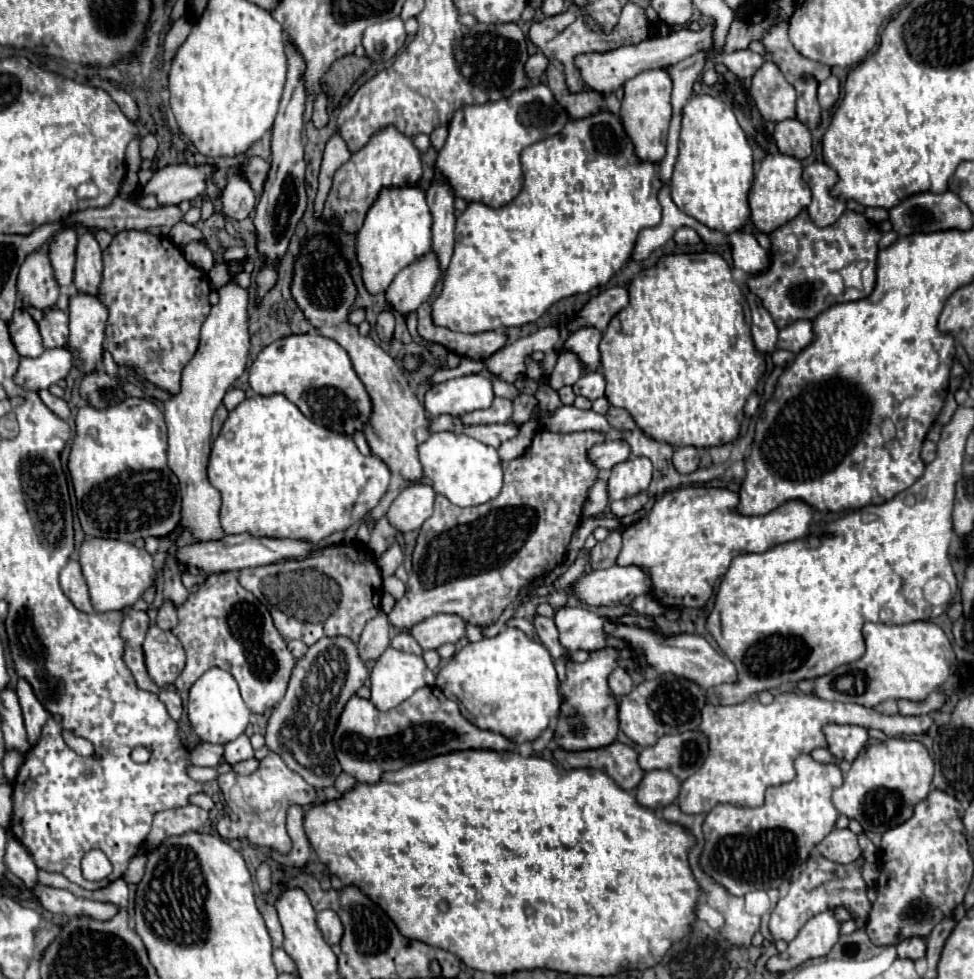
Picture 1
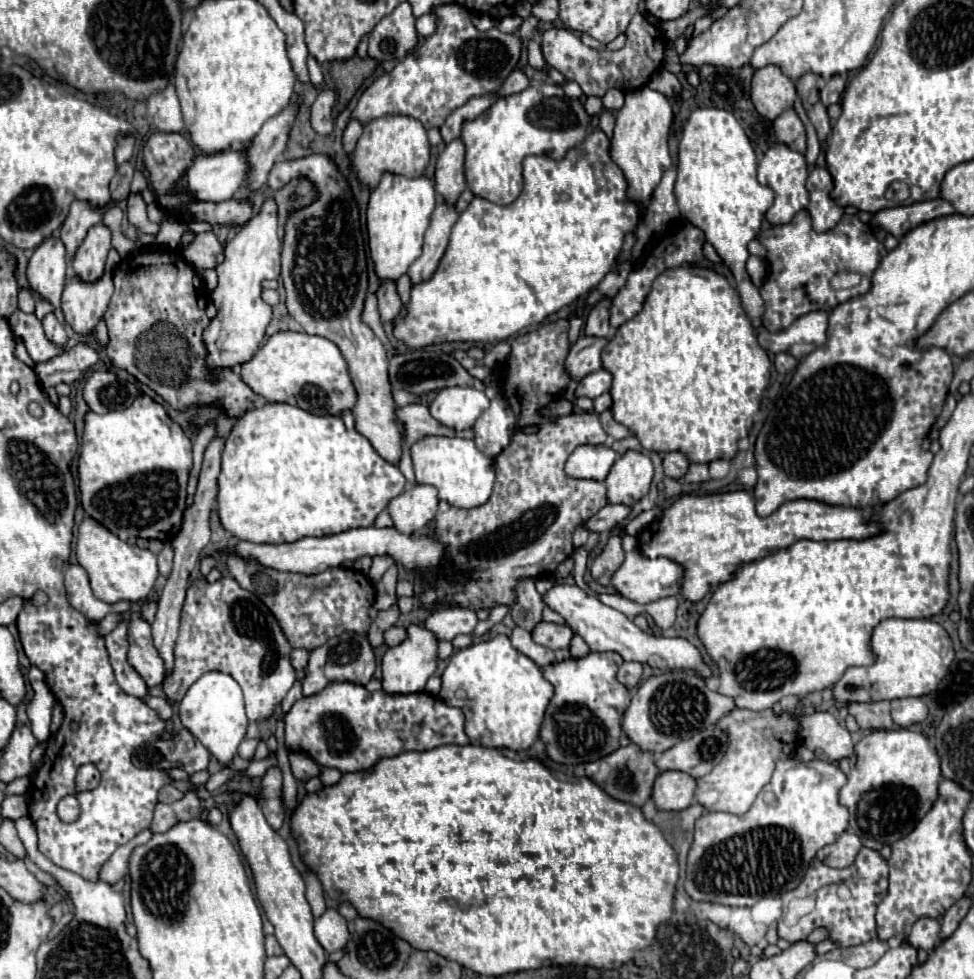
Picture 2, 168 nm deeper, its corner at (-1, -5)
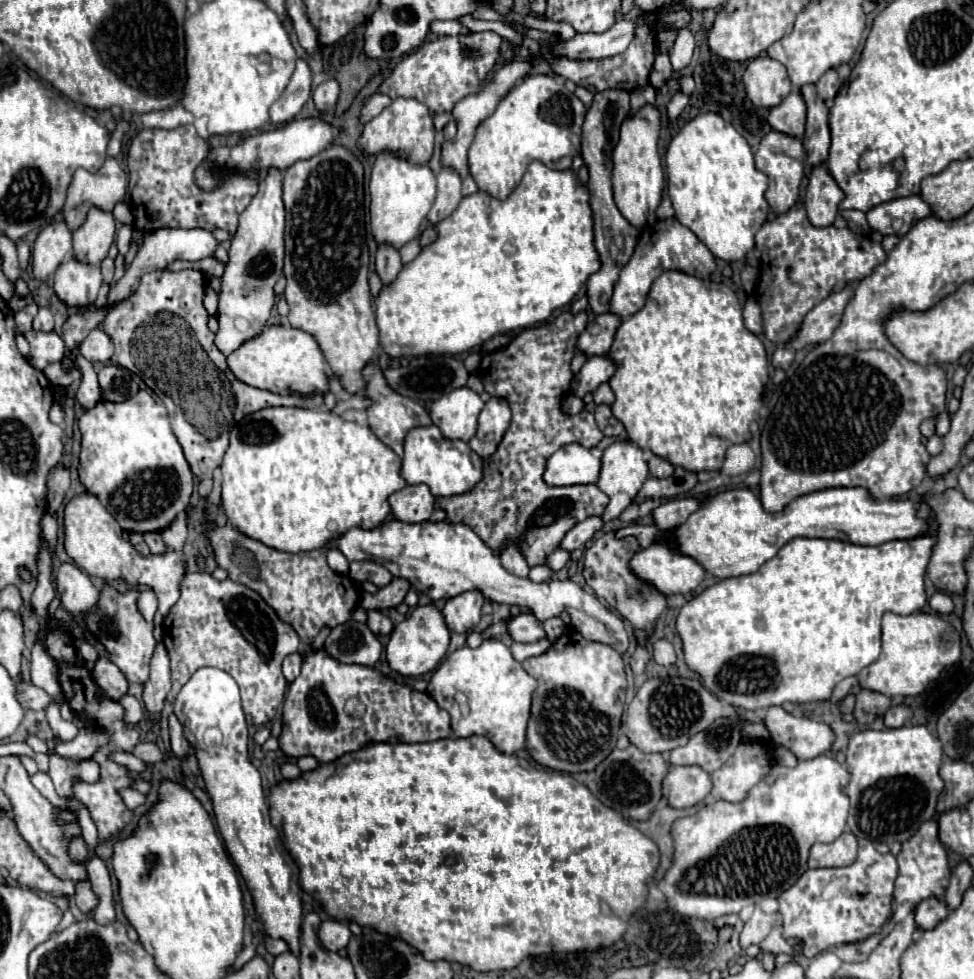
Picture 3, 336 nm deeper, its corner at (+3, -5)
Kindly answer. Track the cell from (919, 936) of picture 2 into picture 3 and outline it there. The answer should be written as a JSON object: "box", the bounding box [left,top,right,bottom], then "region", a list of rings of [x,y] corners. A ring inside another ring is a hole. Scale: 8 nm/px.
{"box":[914,899,950,931],"region":[[[926,899],[924,903],[920,903],[920,907],[916,907],[914,911],[914,919],[918,929],[928,931],[934,929],[940,921],[944,921],[948,917],[950,909],[946,907],[946,903],[938,901],[938,899]]]}

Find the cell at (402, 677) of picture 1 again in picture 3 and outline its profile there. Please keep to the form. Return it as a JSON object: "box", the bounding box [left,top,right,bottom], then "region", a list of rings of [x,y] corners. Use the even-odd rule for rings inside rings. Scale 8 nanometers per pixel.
{"box":[386,605,450,677],"region":[[[434,605],[416,607],[408,619],[398,623],[386,645],[386,661],[392,671],[404,677],[418,677],[432,671],[444,657],[450,643],[450,631],[442,619],[442,613]]]}

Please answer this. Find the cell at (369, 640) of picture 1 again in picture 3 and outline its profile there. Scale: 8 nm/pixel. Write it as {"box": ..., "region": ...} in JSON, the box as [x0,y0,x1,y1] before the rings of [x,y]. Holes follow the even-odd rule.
{"box":[360,579,410,611],"region":[[[392,579],[390,585],[382,587],[378,593],[362,593],[360,597],[360,605],[368,611],[386,611],[386,609],[394,609],[398,607],[406,593],[410,589],[410,583],[406,579]]]}

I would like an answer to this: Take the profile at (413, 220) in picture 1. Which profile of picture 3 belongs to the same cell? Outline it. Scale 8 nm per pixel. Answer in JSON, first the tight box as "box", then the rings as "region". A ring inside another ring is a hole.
{"box":[370,153,436,249],"region":[[[380,153],[376,155],[372,175],[370,175],[370,225],[372,225],[372,235],[378,245],[388,243],[390,247],[402,249],[406,243],[414,241],[420,233],[420,225],[430,211],[436,195],[436,177],[430,171],[428,165],[412,165],[402,157],[396,157],[392,153]]]}

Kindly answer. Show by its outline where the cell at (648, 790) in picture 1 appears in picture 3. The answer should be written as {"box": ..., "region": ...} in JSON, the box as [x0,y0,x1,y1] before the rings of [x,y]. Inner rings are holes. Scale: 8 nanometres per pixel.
{"box":[662,767,710,809],"region":[[[670,767],[662,781],[662,795],[674,809],[694,807],[710,793],[710,789],[710,775],[700,767]]]}

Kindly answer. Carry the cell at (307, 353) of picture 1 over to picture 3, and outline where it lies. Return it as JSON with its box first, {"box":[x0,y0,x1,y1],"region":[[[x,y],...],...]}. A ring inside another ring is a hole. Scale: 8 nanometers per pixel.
{"box":[228,325,330,395],"region":[[[272,325],[262,331],[256,339],[240,345],[232,355],[228,355],[230,371],[246,385],[256,389],[266,389],[278,395],[326,395],[330,391],[330,377],[326,373],[326,359],[318,341],[302,331],[288,329],[282,325]]]}

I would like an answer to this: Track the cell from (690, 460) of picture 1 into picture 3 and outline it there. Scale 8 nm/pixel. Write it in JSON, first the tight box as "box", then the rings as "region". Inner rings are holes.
{"box":[648,455,674,477],"region":[[[656,455],[648,461],[648,467],[650,467],[650,473],[652,473],[654,477],[670,477],[670,475],[674,473],[674,465],[668,463],[668,461],[662,459],[662,457],[656,457]]]}

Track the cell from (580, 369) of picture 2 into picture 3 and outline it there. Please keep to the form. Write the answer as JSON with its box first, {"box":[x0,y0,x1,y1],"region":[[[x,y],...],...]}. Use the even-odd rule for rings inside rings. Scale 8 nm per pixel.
{"box":[576,313,620,357],"region":[[[612,313],[596,315],[594,321],[588,323],[586,329],[580,333],[578,343],[576,343],[576,351],[584,353],[586,357],[606,355],[612,345],[618,325],[620,325],[620,317],[616,317]]]}

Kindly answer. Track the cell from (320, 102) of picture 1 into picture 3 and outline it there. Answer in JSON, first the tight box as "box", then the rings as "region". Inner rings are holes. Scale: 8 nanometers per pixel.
{"box":[312,79,340,115],"region":[[[334,79],[324,81],[324,83],[320,83],[320,85],[314,89],[312,99],[314,99],[316,109],[318,109],[322,115],[326,115],[326,113],[330,113],[330,111],[334,109],[336,99],[338,99],[338,91],[340,91],[340,87],[338,87],[338,83],[336,83]]]}

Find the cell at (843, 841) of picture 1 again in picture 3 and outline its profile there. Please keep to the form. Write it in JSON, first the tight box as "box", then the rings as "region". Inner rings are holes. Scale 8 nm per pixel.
{"box":[808,831,856,867],"region":[[[846,831],[834,843],[812,845],[808,867],[848,867],[854,863],[856,851],[856,835]]]}

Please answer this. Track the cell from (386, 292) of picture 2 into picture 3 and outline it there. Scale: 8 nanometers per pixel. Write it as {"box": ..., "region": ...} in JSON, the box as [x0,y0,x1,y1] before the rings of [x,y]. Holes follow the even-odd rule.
{"box":[376,245,402,285],"region":[[[380,245],[378,247],[378,253],[376,253],[376,273],[378,277],[382,279],[382,285],[392,285],[398,277],[402,269],[402,263],[400,263],[400,253],[392,247],[386,247],[386,245]]]}

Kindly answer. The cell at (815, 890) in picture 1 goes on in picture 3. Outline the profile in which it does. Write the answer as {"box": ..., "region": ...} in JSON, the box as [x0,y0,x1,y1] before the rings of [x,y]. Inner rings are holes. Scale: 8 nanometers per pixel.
{"box":[780,839,896,957],"region":[[[868,839],[860,841],[858,859],[842,869],[808,869],[788,891],[780,895],[780,915],[782,915],[782,935],[784,939],[802,939],[804,945],[804,957],[816,957],[818,953],[844,945],[854,943],[860,939],[866,939],[880,931],[880,927],[888,921],[892,915],[892,891],[894,891],[894,879],[896,879],[896,857],[892,853],[878,853],[874,845]]]}

